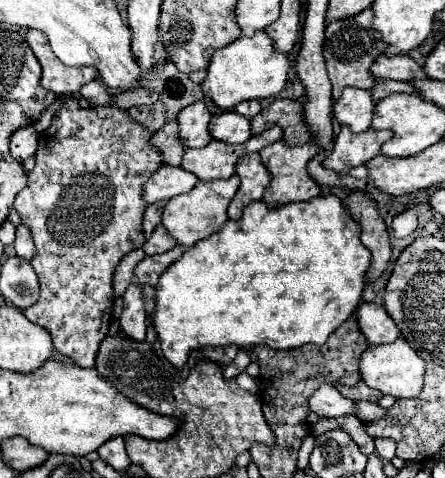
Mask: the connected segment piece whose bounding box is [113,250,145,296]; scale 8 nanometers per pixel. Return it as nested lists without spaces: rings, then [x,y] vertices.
[[[133,250],[129,252],[117,266],[115,270],[115,276],[113,276],[113,290],[117,296],[123,296],[125,288],[135,280],[133,276],[133,268],[145,258],[145,252],[143,250]]]

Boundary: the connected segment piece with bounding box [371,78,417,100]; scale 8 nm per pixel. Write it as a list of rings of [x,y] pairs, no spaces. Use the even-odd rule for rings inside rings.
[[[377,78],[375,88],[371,90],[375,100],[383,100],[393,92],[417,92],[417,88],[411,82],[399,82],[399,80],[385,80],[385,78]]]

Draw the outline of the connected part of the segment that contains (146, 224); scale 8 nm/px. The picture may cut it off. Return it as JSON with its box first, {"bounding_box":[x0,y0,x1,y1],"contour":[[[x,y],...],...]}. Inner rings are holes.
{"bounding_box":[143,200,167,236],"contour":[[[159,200],[159,202],[153,202],[147,206],[145,210],[145,216],[143,216],[143,230],[145,230],[145,236],[149,236],[159,224],[161,224],[161,214],[163,214],[163,208],[167,206],[165,200]]]}

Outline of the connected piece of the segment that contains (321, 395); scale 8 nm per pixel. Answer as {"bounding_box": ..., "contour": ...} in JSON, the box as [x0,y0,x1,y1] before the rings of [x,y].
{"bounding_box":[309,384,355,418],"contour":[[[321,384],[313,392],[313,396],[309,398],[309,410],[315,412],[317,416],[335,418],[335,416],[343,416],[343,414],[353,414],[355,412],[355,402],[341,396],[335,386]]]}

